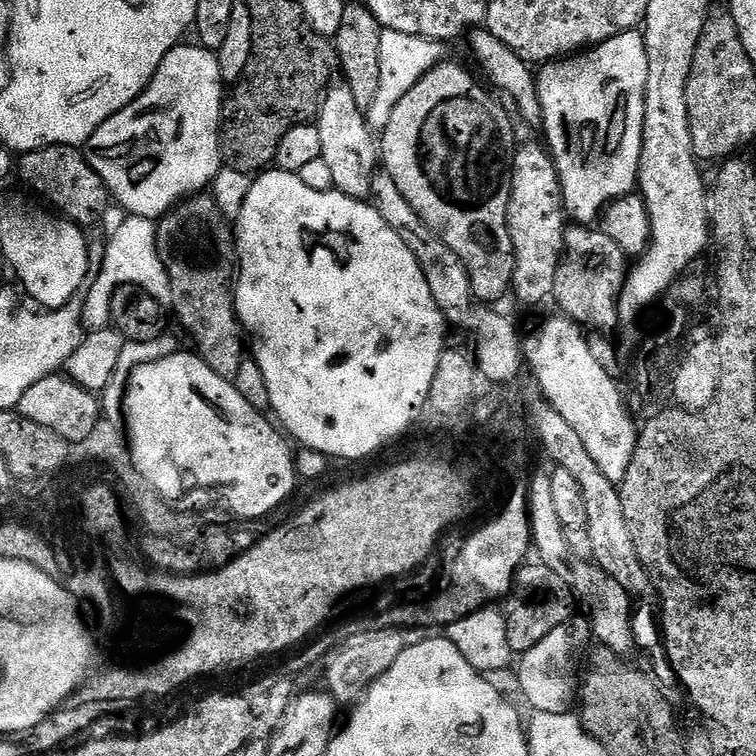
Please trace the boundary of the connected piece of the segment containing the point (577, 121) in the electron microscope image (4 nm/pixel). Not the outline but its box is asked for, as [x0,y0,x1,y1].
[535,31,648,226]

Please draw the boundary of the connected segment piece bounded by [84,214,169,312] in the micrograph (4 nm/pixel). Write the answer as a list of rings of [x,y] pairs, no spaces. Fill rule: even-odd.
[[[131,214],[124,219],[126,220],[117,228],[104,252],[102,266],[94,284],[85,293],[85,305],[89,309],[102,308],[104,312],[109,311],[114,292],[123,286],[143,288],[158,298],[169,295],[168,274],[162,270],[161,256],[156,248],[157,223]]]

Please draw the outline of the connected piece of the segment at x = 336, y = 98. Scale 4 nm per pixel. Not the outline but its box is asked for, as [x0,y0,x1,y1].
[316,86,380,199]

